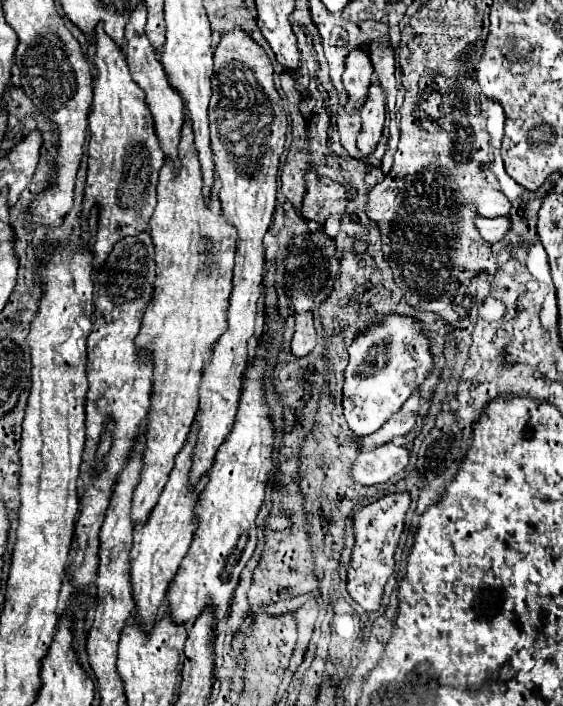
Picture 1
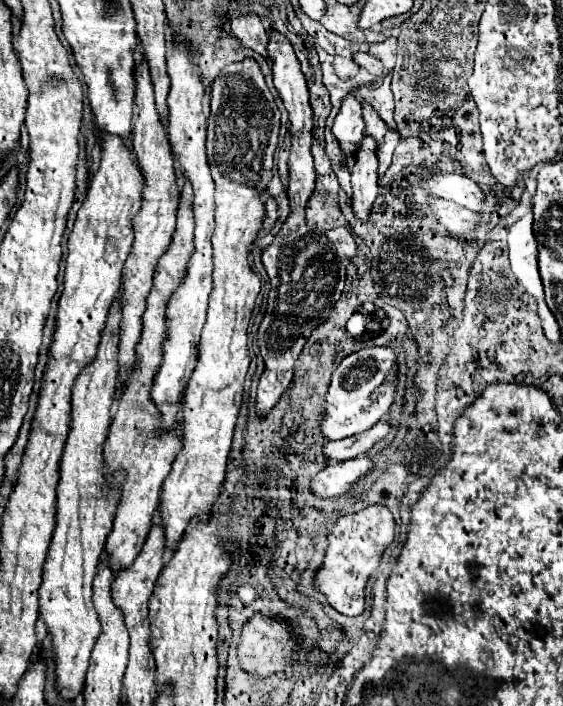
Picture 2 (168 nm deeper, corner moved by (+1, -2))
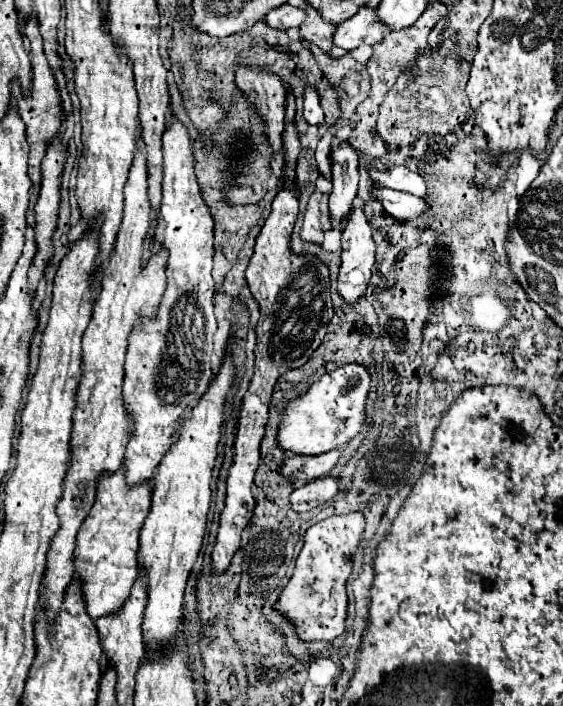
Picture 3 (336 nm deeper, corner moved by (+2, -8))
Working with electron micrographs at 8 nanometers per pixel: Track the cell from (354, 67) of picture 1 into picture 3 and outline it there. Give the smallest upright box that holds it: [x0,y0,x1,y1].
[330,141,358,227]

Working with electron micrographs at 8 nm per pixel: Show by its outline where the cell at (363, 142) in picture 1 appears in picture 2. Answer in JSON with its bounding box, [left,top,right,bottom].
[351,137,379,221]

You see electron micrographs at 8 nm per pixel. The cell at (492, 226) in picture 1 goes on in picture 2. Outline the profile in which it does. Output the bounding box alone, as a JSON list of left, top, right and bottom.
[429,197,479,233]

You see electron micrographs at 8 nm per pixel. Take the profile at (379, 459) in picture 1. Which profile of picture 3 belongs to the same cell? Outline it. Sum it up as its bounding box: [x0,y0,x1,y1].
[290,475,340,513]

